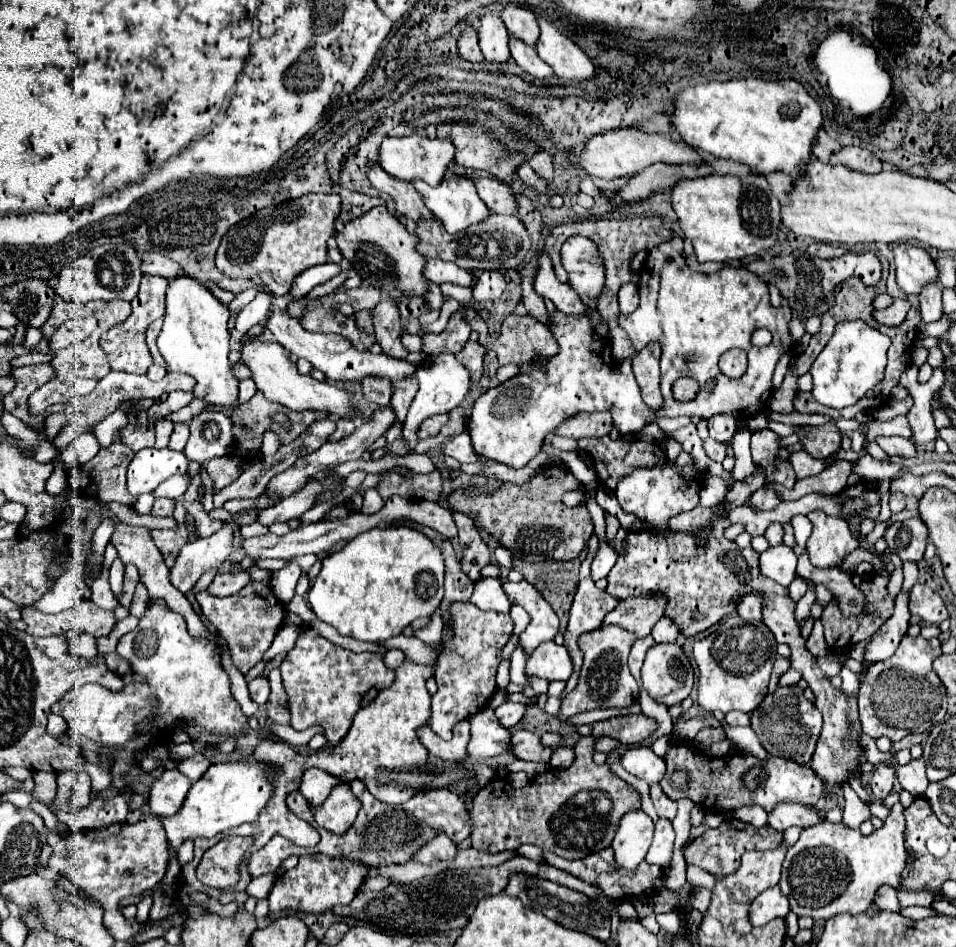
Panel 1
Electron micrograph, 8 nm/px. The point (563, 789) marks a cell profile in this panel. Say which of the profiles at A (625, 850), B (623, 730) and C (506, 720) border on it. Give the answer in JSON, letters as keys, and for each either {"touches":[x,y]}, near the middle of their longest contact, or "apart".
{"A":{"touches":[620,821]},"B":{"touches":[588,736]},"C":"apart"}

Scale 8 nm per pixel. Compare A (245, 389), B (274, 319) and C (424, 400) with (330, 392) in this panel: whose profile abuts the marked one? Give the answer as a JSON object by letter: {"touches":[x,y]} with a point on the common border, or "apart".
{"A":{"touches":[254,383]},"B":{"touches":[282,346]},"C":"apart"}

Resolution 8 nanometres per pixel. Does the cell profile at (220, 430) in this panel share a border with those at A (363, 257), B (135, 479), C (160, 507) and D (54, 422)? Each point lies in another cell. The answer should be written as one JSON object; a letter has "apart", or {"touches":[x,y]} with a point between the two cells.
{"A":"apart","B":{"touches":[185,456]},"C":"apart","D":"apart"}

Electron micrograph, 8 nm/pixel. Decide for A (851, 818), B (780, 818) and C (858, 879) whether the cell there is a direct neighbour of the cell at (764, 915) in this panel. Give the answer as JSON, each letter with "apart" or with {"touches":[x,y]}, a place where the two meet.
{"A":"apart","B":"apart","C":{"touches":[784,896]}}

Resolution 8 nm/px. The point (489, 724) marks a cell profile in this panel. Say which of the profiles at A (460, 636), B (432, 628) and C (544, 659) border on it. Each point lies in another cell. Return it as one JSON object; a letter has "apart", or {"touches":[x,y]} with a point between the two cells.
{"A":{"touches":[477,712]},"B":"apart","C":"apart"}

